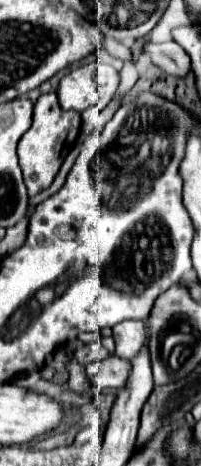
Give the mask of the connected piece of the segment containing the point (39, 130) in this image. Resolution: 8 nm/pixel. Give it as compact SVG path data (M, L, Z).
M43 93L37 103L35 103L35 111L33 111L33 125L31 129L21 137L19 141L19 165L23 169L23 179L29 191L29 197L35 197L37 193L45 191L55 175L59 173L65 157L69 155L69 151L75 147L77 139L81 133L81 115L75 111L65 111L59 105L57 93Z

